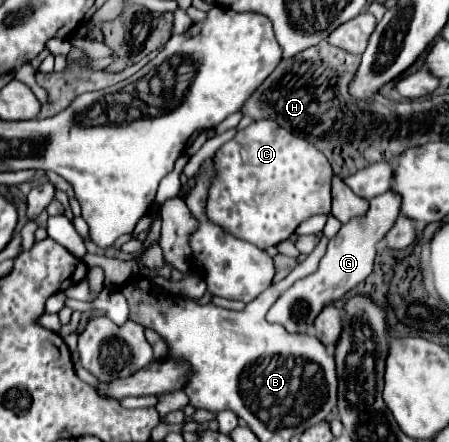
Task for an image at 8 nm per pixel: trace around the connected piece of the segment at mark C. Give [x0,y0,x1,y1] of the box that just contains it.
[206,120,332,248]

